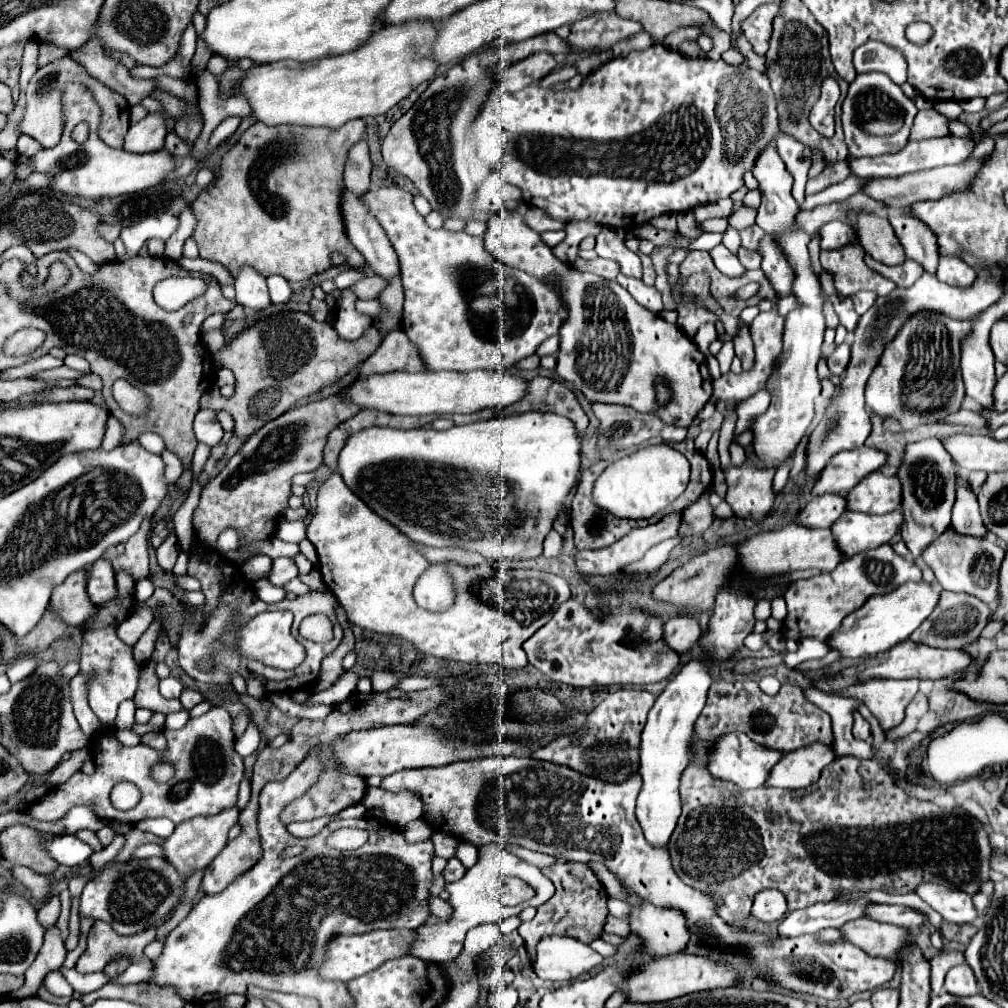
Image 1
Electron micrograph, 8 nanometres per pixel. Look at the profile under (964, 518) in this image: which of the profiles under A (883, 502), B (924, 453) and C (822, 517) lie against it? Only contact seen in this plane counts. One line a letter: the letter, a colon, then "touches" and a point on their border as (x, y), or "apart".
A: apart
B: touches (953, 503)
C: apart

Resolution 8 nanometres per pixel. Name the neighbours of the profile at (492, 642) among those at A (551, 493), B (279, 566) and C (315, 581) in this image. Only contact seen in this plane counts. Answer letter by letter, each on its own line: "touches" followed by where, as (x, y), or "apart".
A: touches (373, 509)
B: apart
C: touches (322, 577)

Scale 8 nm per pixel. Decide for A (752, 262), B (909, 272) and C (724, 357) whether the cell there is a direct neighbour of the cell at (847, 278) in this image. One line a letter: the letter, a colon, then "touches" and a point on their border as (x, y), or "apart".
A: apart
B: touches (877, 271)
C: apart

